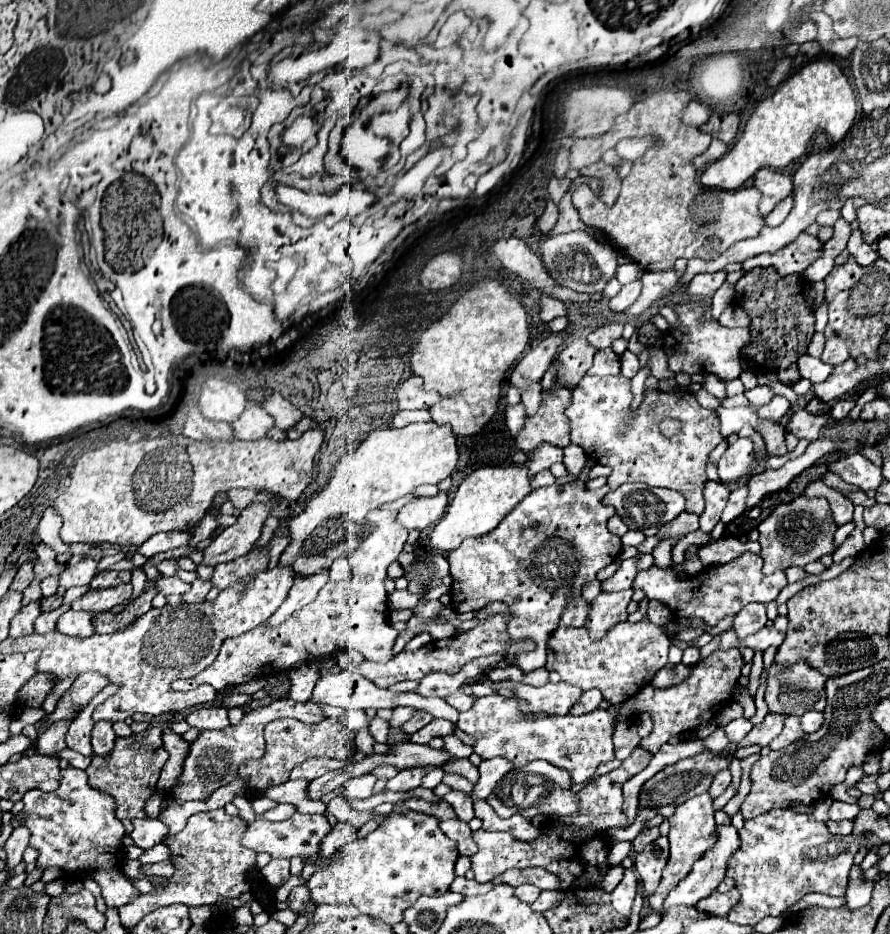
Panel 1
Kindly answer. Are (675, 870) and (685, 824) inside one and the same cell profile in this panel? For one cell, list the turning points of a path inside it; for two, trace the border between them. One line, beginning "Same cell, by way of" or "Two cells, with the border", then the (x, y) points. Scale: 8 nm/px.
Same cell, by way of (685, 847)

